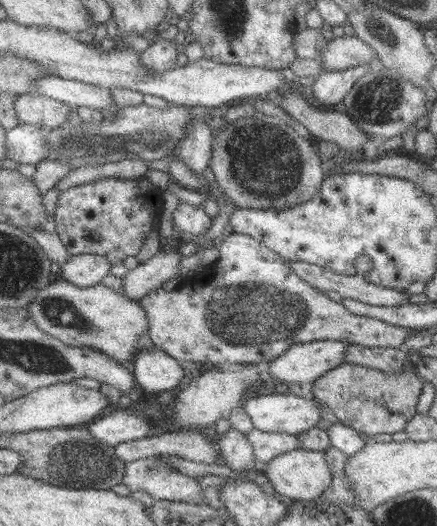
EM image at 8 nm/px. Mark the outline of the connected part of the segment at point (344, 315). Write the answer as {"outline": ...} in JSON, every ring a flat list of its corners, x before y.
{"outline":[[231,232,225,240,216,241,215,247,219,252,216,261,185,276,173,290,165,291,160,287,152,289,138,301,147,318,146,333,149,339,179,364,191,361,202,369,208,365,211,368,244,364,263,366,293,344,317,342,321,339,340,339,365,347,399,348,409,334,421,330,397,327,373,317,351,313,340,303,327,298,321,291,297,277,291,262,277,256,249,235]]}

